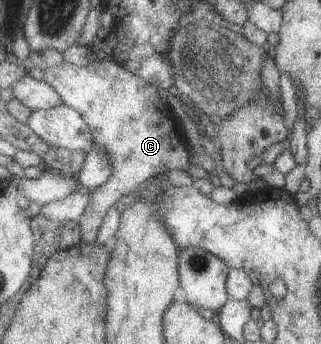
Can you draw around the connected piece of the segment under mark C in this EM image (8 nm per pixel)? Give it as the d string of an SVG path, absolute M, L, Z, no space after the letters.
M64 60L60 65L44 65L41 71L42 81L58 93L61 103L80 114L93 145L106 152L112 168L110 178L91 190L90 202L76 222L81 231L80 244L92 246L106 211L122 196L134 192L144 180L157 174L188 166L186 135L182 134L170 107L161 102L160 92L114 61L75 66Z

